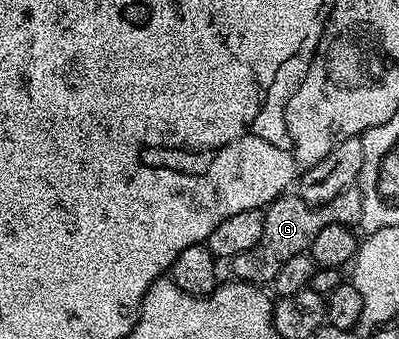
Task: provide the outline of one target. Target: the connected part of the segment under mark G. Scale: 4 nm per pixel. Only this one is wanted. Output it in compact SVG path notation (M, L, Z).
M357 186L341 190L337 198L324 204L306 204L298 194L284 194L278 196L272 204L265 208L265 231L261 234L257 246L245 250L241 254L232 256L229 267L236 281L244 284L270 285L277 278L277 270L289 262L297 254L307 252L313 238L325 230L330 224L346 224L355 226L363 218L363 195Z

